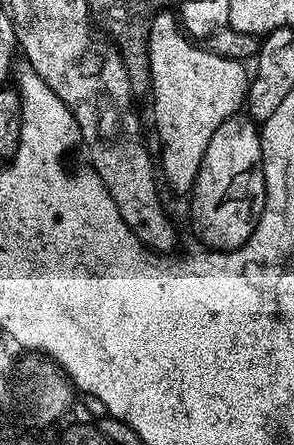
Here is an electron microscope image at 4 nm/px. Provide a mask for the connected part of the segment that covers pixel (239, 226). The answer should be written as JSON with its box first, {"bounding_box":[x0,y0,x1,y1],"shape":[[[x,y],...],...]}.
{"bounding_box":[189,113,267,251],"shape":[[[236,113],[228,117],[225,121],[221,121],[221,126],[218,127],[217,133],[213,133],[213,137],[209,137],[209,145],[205,149],[205,157],[201,157],[201,165],[199,172],[195,178],[195,185],[189,192],[191,198],[191,227],[195,230],[197,238],[203,242],[204,248],[212,251],[232,251],[241,245],[245,245],[245,241],[249,241],[249,237],[253,233],[253,229],[257,225],[257,221],[263,212],[263,206],[267,204],[267,190],[265,189],[265,181],[263,180],[263,141],[261,138],[260,128],[257,126],[254,119],[243,113]]]}

